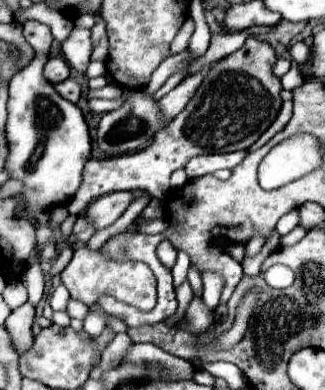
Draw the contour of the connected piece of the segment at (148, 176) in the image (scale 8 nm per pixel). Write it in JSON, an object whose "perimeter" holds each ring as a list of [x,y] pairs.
{"perimeter":[[[248,37],[236,53],[224,57],[208,73],[186,109],[178,113],[146,149],[120,157],[90,159],[84,167],[84,181],[66,209],[72,215],[80,215],[92,199],[130,189],[146,189],[152,197],[164,199],[170,191],[170,173],[186,167],[192,157],[202,153],[230,153],[248,149],[274,123],[282,107],[282,85],[272,73],[274,63],[276,51],[272,45]]]}

